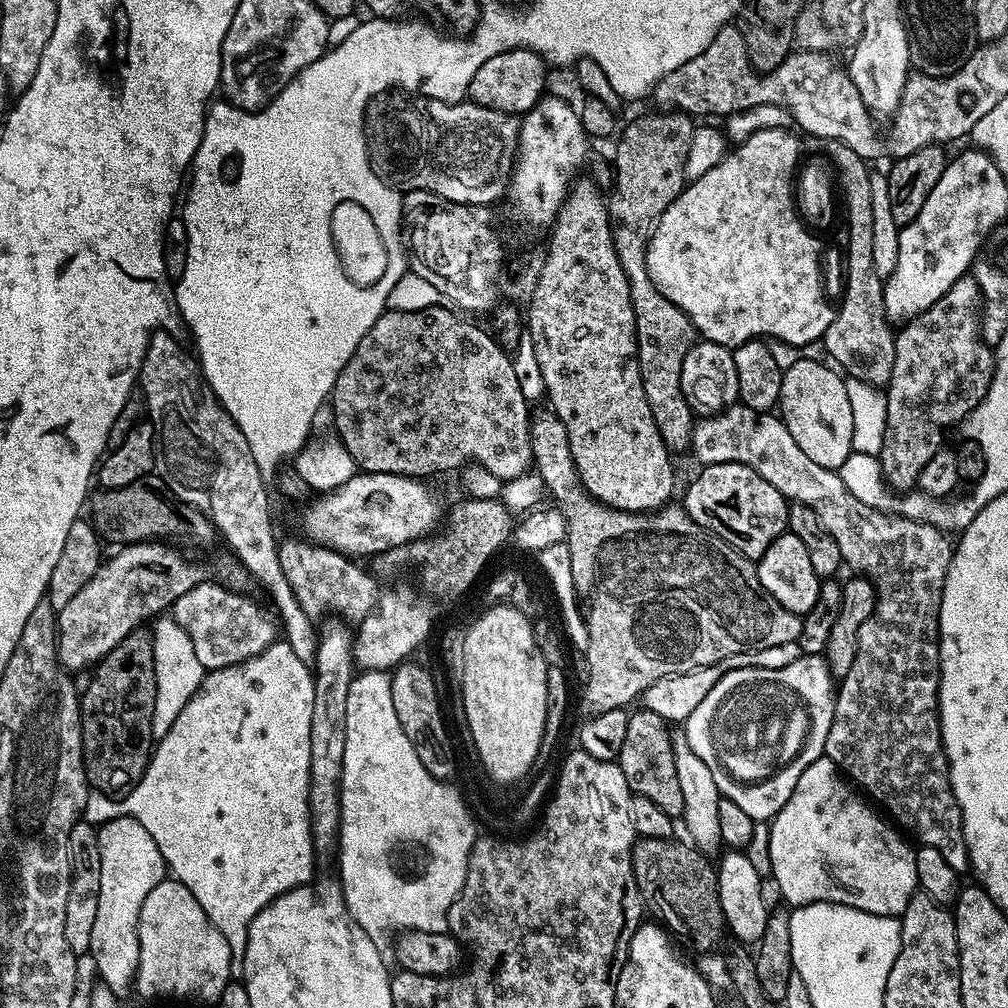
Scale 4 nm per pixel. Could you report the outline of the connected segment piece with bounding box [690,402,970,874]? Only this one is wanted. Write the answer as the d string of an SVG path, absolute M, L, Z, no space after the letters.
M737 402L704 418L695 421L690 443L690 452L700 459L699 463L750 466L762 474L774 490L781 492L785 500L814 510L834 542L838 542L844 564L852 567L853 573L870 580L876 590L876 611L870 619L862 622L854 666L850 666L850 674L839 681L834 696L836 709L830 722L830 734L826 734L824 755L832 759L841 773L853 785L863 789L905 833L913 832L920 844L934 846L934 850L938 850L956 872L967 873L970 865L964 831L960 828L960 807L954 798L940 733L940 603L944 579L952 561L953 541L921 520L908 520L905 516L889 514L860 502L843 484L839 471L823 469L806 458L779 415L772 412L758 415Z

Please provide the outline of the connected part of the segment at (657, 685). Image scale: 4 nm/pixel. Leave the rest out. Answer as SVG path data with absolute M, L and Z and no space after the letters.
M785 642L783 646L770 646L766 650L758 650L757 652L730 654L730 658L722 658L717 664L711 664L705 668L695 668L689 672L684 672L680 676L667 676L652 684L650 710L669 722L675 722L675 720L683 722L688 719L690 714L694 714L698 702L702 702L702 698L706 698L706 694L710 694L710 690L714 690L716 683L726 674L730 674L730 670L742 670L743 668L778 670L782 666L790 666L790 662L794 662L800 655L802 653L799 643Z

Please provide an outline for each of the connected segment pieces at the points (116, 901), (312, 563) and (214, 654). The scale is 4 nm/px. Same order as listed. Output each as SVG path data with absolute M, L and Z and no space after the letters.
M132 816L116 817L99 825L97 832L101 869L99 870L98 909L94 914L94 923L90 930L88 954L89 957L92 956L96 970L101 976L99 978L101 983L119 998L124 998L128 992L131 993L136 979L138 914L141 913L142 902L150 894L150 890L154 890L158 882L167 877L167 864L158 846L155 845L154 838L151 838L146 828Z
M281 539L278 562L282 566L282 574L286 574L286 582L290 582L290 590L294 590L294 598L298 598L298 606L306 610L310 619L320 622L323 616L332 616L328 618L361 622L375 611L378 580L371 571L363 572L356 565L359 563L355 559L344 556L333 548L323 548L321 544L300 540Z
M207 580L194 585L172 605L171 617L190 636L194 651L205 671L242 664L271 645L276 636L275 621L242 592Z

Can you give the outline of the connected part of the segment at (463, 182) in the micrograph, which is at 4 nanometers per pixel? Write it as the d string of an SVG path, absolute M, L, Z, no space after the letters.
M396 90L391 94L381 94L375 96L366 109L368 158L371 171L375 173L375 175L387 180L389 184L395 186L397 189L433 192L442 198L446 198L450 202L458 202L459 204L483 204L485 206L492 206L492 203L494 203L503 192L505 195L505 193L509 191L520 142L520 120L517 119L515 115L499 112L498 110L490 110L486 106L471 102L448 104L445 100L431 100L429 96L421 96L419 94L413 94L413 96L408 95L412 94L404 90Z

